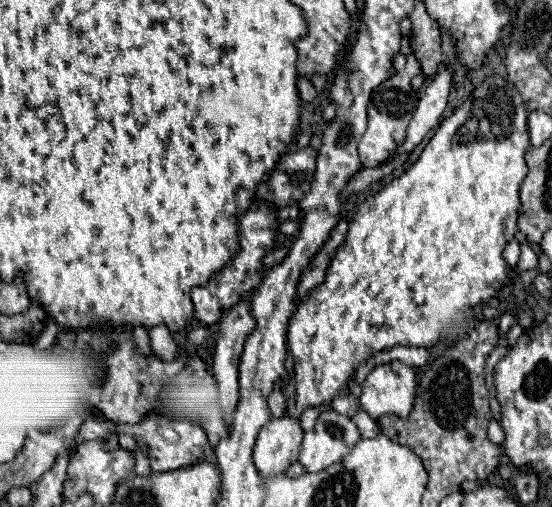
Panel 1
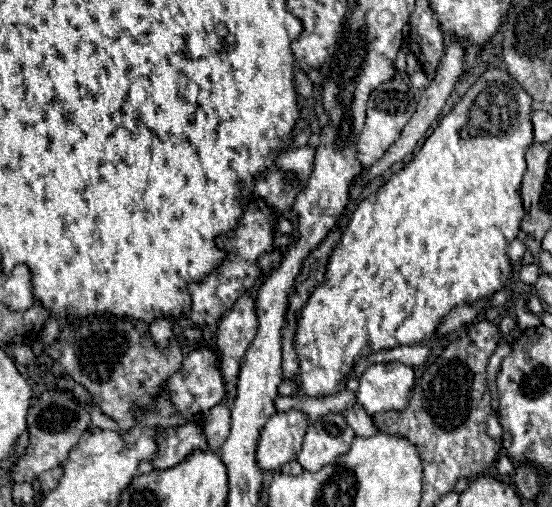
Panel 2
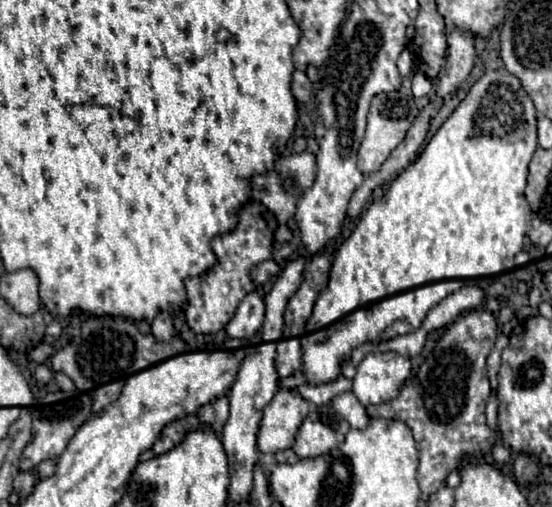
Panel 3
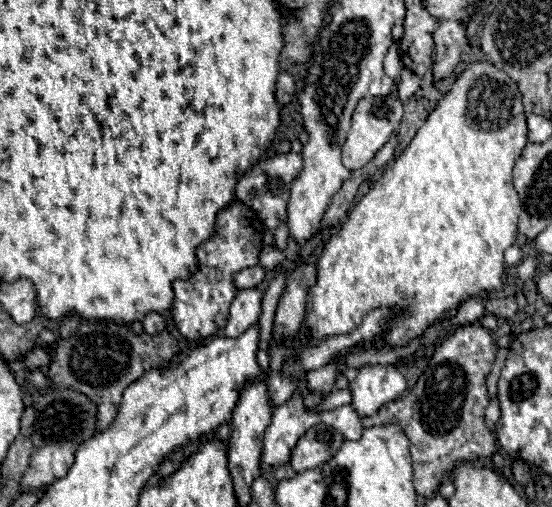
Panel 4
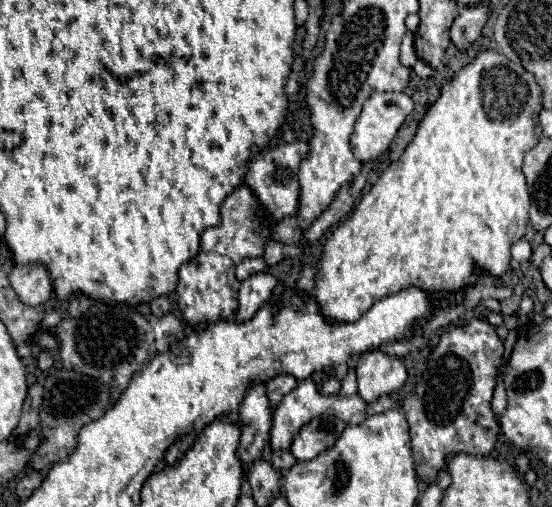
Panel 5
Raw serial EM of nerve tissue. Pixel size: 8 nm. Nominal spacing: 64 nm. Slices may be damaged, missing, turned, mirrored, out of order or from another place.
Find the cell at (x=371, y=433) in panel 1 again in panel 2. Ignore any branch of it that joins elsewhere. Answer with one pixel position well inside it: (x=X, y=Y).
(x=363, y=425)

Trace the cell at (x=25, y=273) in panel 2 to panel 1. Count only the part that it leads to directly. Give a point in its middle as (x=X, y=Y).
(x=12, y=299)

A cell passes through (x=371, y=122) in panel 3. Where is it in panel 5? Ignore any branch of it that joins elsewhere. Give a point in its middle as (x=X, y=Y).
(x=385, y=113)

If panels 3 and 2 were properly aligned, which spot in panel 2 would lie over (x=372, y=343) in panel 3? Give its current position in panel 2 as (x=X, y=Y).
(x=375, y=352)

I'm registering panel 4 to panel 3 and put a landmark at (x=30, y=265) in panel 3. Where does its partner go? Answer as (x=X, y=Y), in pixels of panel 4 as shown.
(x=20, y=275)

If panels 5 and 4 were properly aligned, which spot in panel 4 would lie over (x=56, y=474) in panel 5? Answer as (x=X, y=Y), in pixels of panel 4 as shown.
(x=53, y=489)

